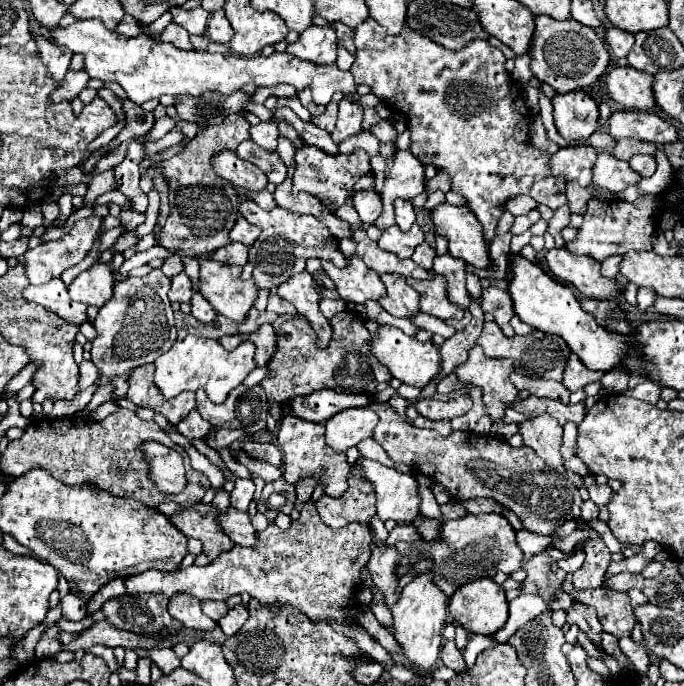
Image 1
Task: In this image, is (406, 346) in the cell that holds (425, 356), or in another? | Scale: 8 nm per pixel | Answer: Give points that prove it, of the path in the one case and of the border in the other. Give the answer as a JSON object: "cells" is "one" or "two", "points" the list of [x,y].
{"cells":"one","points":[[413,358]]}

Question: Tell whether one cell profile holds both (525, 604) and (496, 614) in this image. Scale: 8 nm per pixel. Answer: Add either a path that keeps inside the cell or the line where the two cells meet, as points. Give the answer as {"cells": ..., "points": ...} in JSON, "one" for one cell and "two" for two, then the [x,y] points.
{"cells":"two","points":[[489,636],[495,633],[495,631],[499,631],[499,629],[503,627],[503,625],[507,622],[508,602]]}

